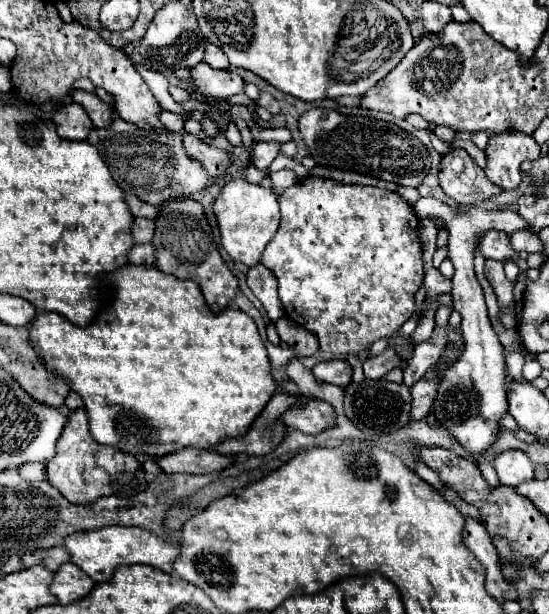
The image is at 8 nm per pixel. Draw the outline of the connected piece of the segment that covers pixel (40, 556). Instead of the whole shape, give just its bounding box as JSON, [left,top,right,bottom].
[24,546,70,570]

